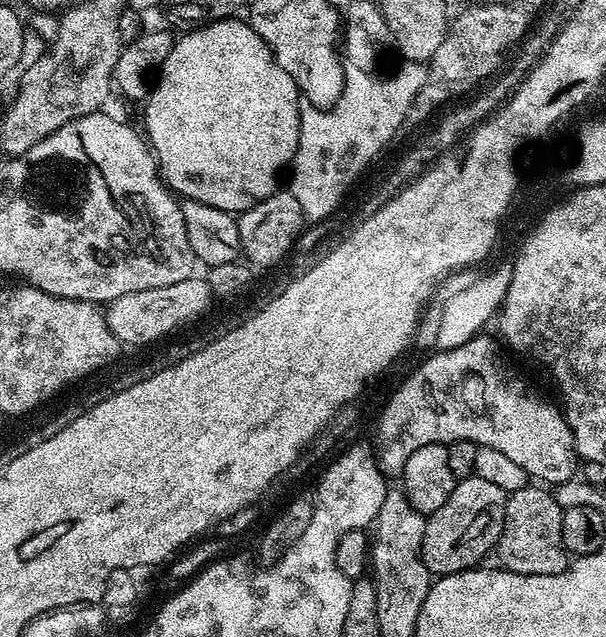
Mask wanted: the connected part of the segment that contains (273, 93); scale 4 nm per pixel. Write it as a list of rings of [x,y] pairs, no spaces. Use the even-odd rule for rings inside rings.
[[[229,19],[215,21],[212,25],[204,25],[200,29],[194,29],[183,34],[184,37],[175,42],[170,55],[164,60],[164,64],[158,70],[152,91],[146,98],[144,109],[144,129],[146,140],[158,162],[160,176],[165,185],[173,194],[181,198],[206,203],[210,207],[218,207],[222,211],[239,215],[251,205],[257,205],[262,199],[266,199],[271,193],[277,192],[276,180],[280,172],[287,170],[292,164],[292,158],[296,155],[298,139],[300,138],[300,107],[302,96],[296,87],[296,82],[279,66],[277,58],[268,45],[255,33],[247,20]]]

